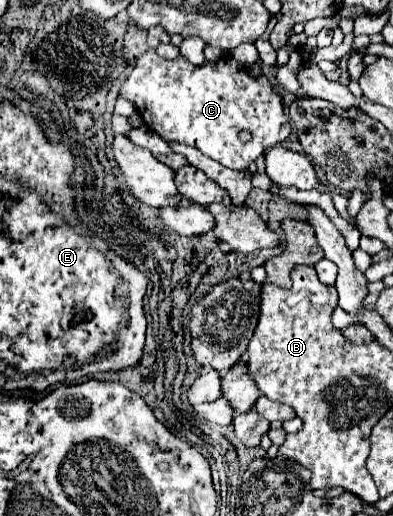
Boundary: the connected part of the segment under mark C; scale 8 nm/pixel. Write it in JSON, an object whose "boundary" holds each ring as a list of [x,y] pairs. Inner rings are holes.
{"boundary":[[[149,49],[137,59],[119,97],[131,101],[145,125],[165,141],[197,147],[203,155],[237,171],[247,169],[261,153],[285,141],[291,133],[283,99],[273,83],[265,75],[251,77],[231,57],[193,65],[183,55],[163,59],[155,49]],[[243,129],[249,129],[253,135],[249,143],[239,139],[239,131]]]}

